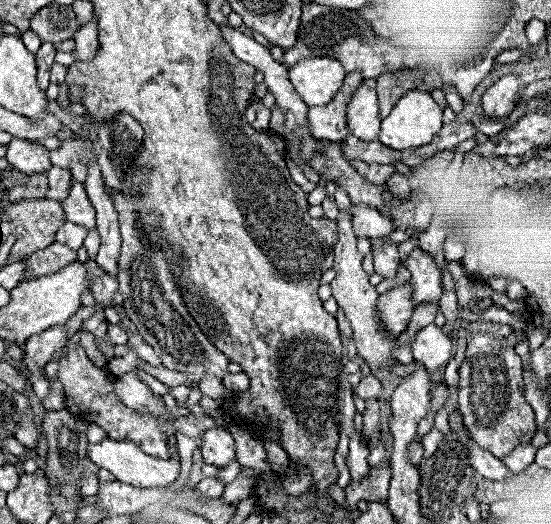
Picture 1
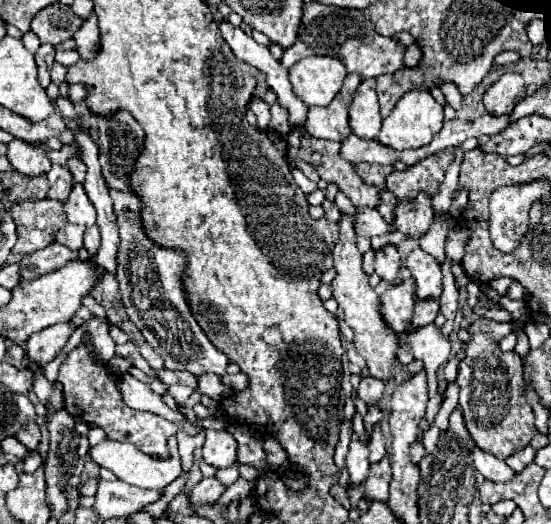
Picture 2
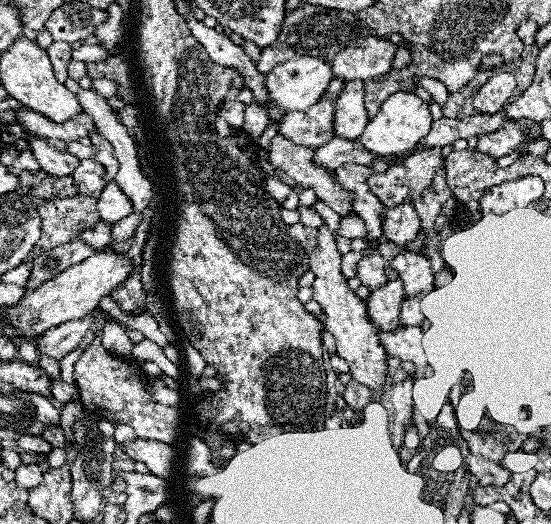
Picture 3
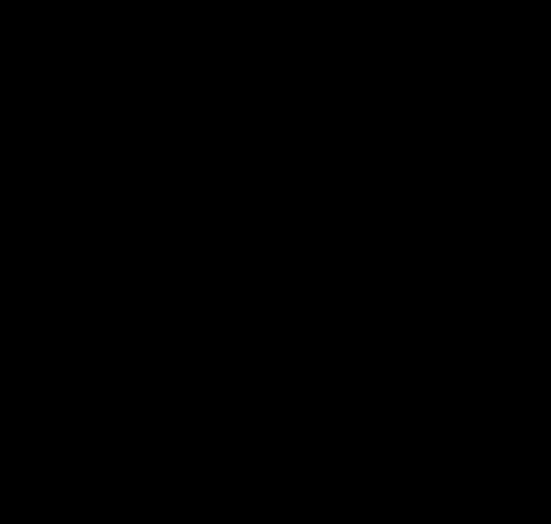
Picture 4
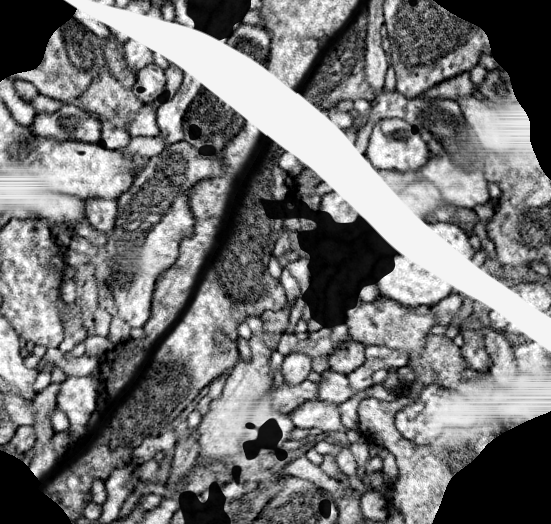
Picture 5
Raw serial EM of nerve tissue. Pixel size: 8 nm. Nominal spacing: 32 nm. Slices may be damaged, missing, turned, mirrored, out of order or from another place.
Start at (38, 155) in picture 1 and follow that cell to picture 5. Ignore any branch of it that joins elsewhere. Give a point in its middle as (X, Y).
(137, 52)

